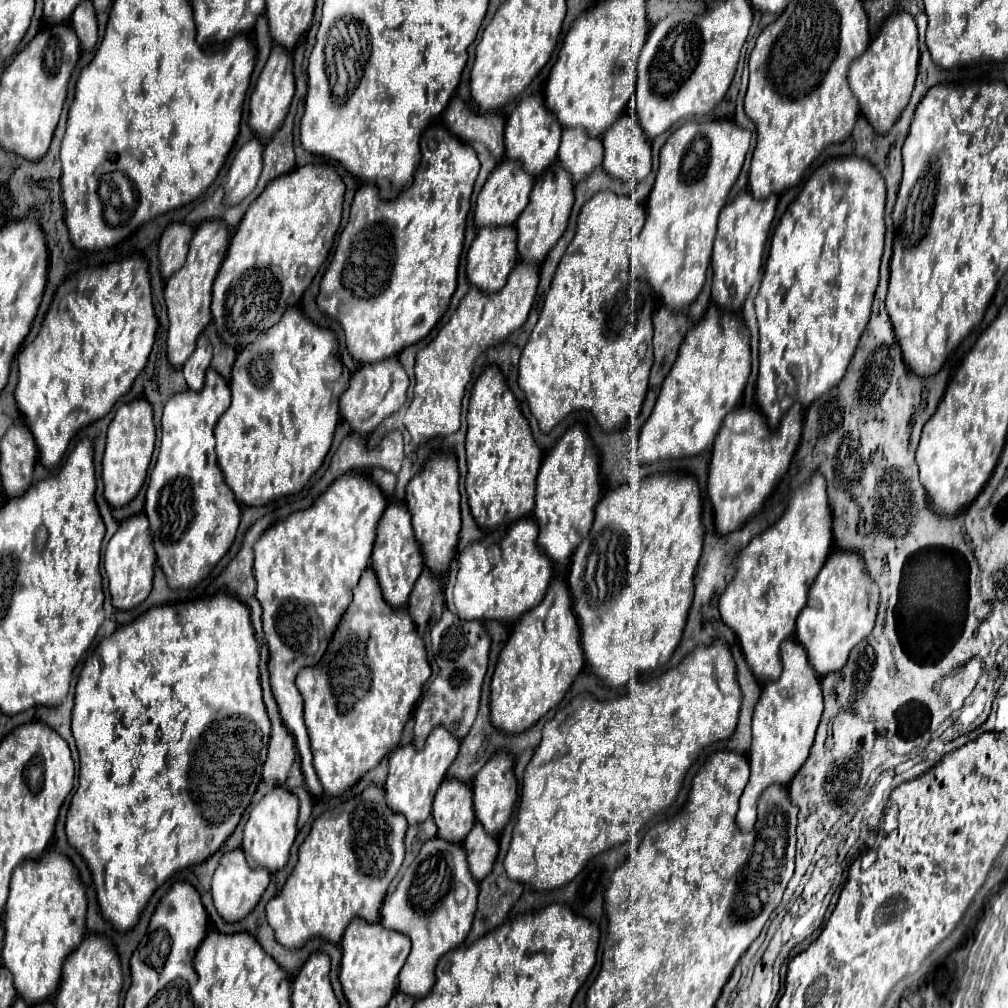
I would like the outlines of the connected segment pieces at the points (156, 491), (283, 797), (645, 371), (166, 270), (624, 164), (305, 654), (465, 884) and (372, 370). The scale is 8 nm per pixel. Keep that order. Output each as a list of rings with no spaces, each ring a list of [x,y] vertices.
[[[209,369],[205,373],[205,385],[201,391],[187,389],[173,395],[163,411],[163,441],[147,487],[145,515],[151,521],[157,563],[163,567],[171,589],[193,589],[203,577],[207,577],[209,571],[217,565],[217,561],[229,551],[239,527],[241,511],[223,479],[223,473],[217,467],[213,439],[213,427],[219,417],[229,409],[229,405],[231,397],[227,381],[217,371]]]
[[[283,785],[273,787],[265,797],[261,797],[261,801],[251,811],[249,821],[245,823],[243,835],[243,849],[251,865],[267,867],[269,871],[279,871],[285,867],[291,845],[297,835],[297,815],[299,815],[299,801]]]
[[[611,191],[593,195],[579,213],[577,233],[557,267],[539,321],[519,359],[519,387],[527,397],[533,417],[545,433],[551,431],[565,415],[579,409],[589,409],[605,431],[617,429],[641,411],[653,363],[653,291],[649,291],[649,283],[625,281],[625,277],[629,275],[627,247],[641,233],[645,219],[647,213],[637,201],[631,197],[619,197]]]
[[[171,223],[159,239],[159,261],[163,277],[171,277],[187,257],[187,247],[193,237],[193,227],[187,223]]]
[[[621,115],[603,135],[603,169],[629,183],[639,183],[651,173],[651,143],[635,115]]]
[[[351,471],[349,475],[335,479],[329,485],[329,489],[321,497],[317,497],[317,501],[309,509],[297,511],[297,513],[289,515],[287,519],[275,523],[253,545],[255,579],[257,579],[255,595],[263,607],[263,631],[265,631],[265,641],[267,641],[269,655],[271,655],[269,657],[271,689],[273,689],[273,697],[279,705],[283,723],[295,735],[307,789],[313,795],[321,795],[321,783],[311,767],[309,739],[307,739],[307,729],[303,723],[303,699],[295,687],[295,677],[307,663],[317,663],[323,657],[327,643],[329,643],[343,611],[349,607],[349,603],[353,599],[353,589],[357,587],[363,569],[369,567],[373,539],[377,535],[377,519],[381,519],[381,511],[385,511],[385,507],[387,507],[387,501],[383,497],[381,489],[369,477]]]
[[[433,837],[421,845],[419,855],[407,867],[397,891],[385,899],[381,923],[387,929],[409,935],[413,947],[399,973],[399,989],[411,997],[423,997],[435,983],[435,967],[439,959],[457,949],[473,923],[477,911],[479,883],[465,867],[465,851],[461,845]]]
[[[399,359],[391,361],[379,361],[379,363],[367,363],[361,365],[349,383],[349,389],[341,395],[341,415],[351,425],[351,429],[359,435],[369,435],[385,417],[399,411],[405,403],[405,393],[409,387],[409,377],[399,363]]]

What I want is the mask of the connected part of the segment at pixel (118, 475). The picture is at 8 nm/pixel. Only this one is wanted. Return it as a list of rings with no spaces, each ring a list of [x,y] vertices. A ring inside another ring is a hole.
[[[135,399],[123,407],[119,407],[117,415],[109,423],[107,431],[107,447],[103,457],[103,483],[105,483],[105,499],[111,507],[127,505],[137,491],[141,489],[147,469],[151,463],[155,447],[155,425],[153,425],[153,405],[147,399]]]

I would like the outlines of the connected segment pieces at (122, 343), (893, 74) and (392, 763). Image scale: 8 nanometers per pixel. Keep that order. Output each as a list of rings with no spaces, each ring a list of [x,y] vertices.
[[[131,253],[125,259],[103,267],[83,269],[57,287],[39,335],[17,357],[19,381],[15,401],[25,415],[45,467],[55,467],[65,455],[75,431],[105,417],[115,401],[131,389],[135,377],[143,371],[149,359],[155,331],[157,317],[153,311],[149,263],[139,253]]]
[[[897,11],[889,15],[881,25],[877,37],[867,47],[867,51],[849,65],[847,71],[849,87],[859,101],[861,113],[879,133],[887,133],[893,127],[895,119],[901,115],[903,107],[909,103],[915,85],[917,65],[919,65],[917,25],[913,15],[909,15],[907,11]]]
[[[435,727],[425,739],[423,749],[417,749],[413,743],[409,743],[399,745],[389,753],[389,775],[385,783],[387,803],[389,807],[393,807],[393,811],[403,813],[409,825],[423,823],[431,815],[435,791],[445,779],[449,765],[457,757],[457,751],[459,751],[459,739],[453,739],[453,735],[445,731],[445,727]]]

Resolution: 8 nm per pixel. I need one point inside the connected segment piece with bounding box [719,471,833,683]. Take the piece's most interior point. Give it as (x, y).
(772, 576)

